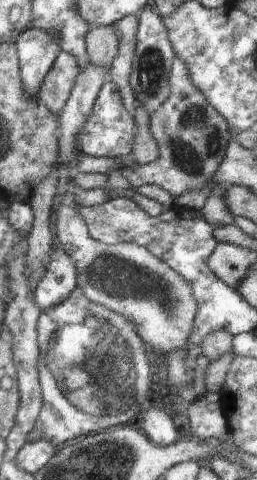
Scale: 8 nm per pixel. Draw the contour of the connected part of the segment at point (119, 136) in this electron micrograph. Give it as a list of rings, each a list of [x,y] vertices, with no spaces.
[[[106,80],[100,87],[92,112],[78,133],[77,144],[79,152],[90,156],[109,156],[127,158],[133,149],[135,133],[135,118],[123,107],[121,94],[116,84]]]

